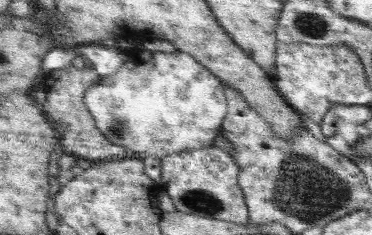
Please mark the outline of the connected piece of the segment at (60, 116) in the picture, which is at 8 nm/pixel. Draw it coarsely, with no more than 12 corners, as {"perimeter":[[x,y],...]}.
{"perimeter":[[87,65],[46,74],[44,112],[62,148],[92,161],[138,154],[108,142],[85,101],[100,80]]}

